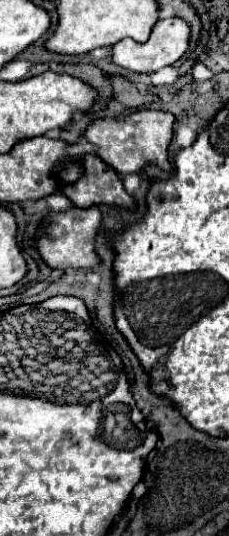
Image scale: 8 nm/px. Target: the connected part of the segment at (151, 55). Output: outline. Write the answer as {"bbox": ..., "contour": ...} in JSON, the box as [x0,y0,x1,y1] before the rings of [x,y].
{"bbox":[112,16,190,74],"contour":[[[174,16],[174,18],[158,20],[154,30],[152,30],[150,40],[144,42],[144,44],[138,44],[130,38],[120,40],[118,44],[114,44],[112,46],[112,60],[114,60],[114,64],[118,64],[122,68],[150,74],[150,72],[156,72],[164,66],[172,66],[174,62],[178,62],[188,52],[188,46],[190,46],[190,24],[186,20]]]}

